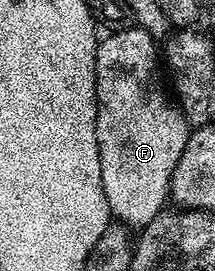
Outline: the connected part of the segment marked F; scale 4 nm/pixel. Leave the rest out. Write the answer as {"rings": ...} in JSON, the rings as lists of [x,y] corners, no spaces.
{"rings":[[[118,27],[110,31],[103,41],[101,38],[96,46],[95,52],[99,55],[98,93],[101,98],[101,117],[98,120],[98,136],[102,147],[100,175],[104,199],[108,199],[111,218],[131,230],[141,231],[148,223],[152,223],[152,219],[156,219],[156,215],[167,204],[172,171],[184,151],[184,143],[190,138],[192,126],[186,114],[179,109],[177,100],[168,92],[160,68],[159,42],[147,29]]]}

